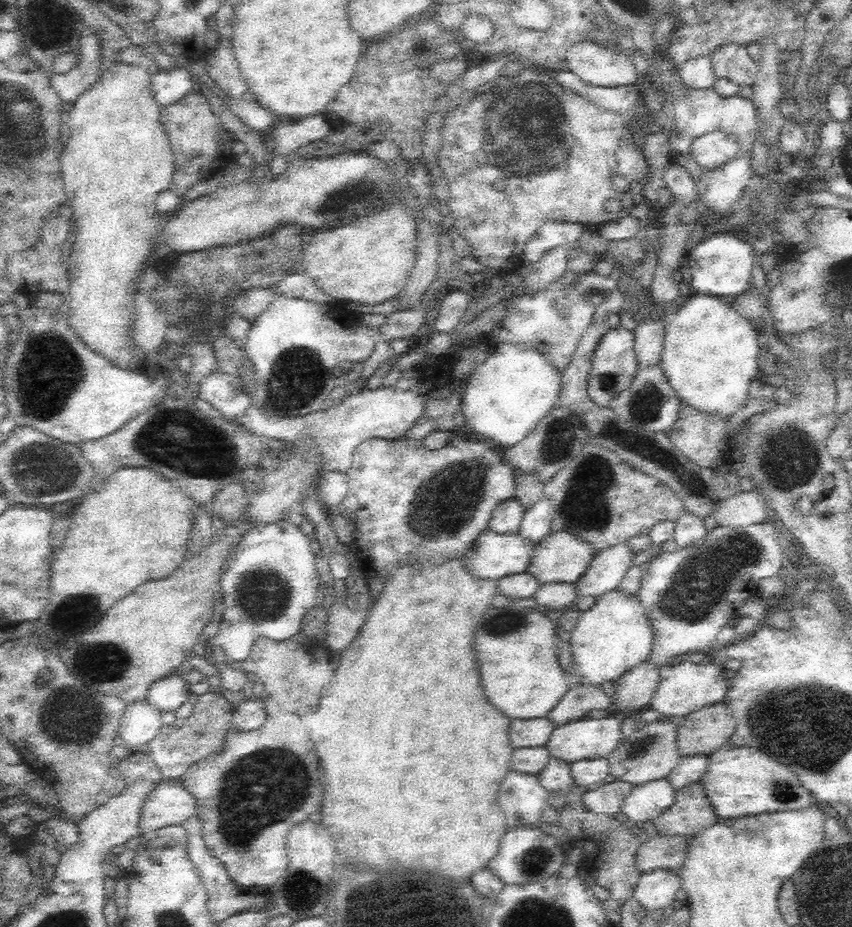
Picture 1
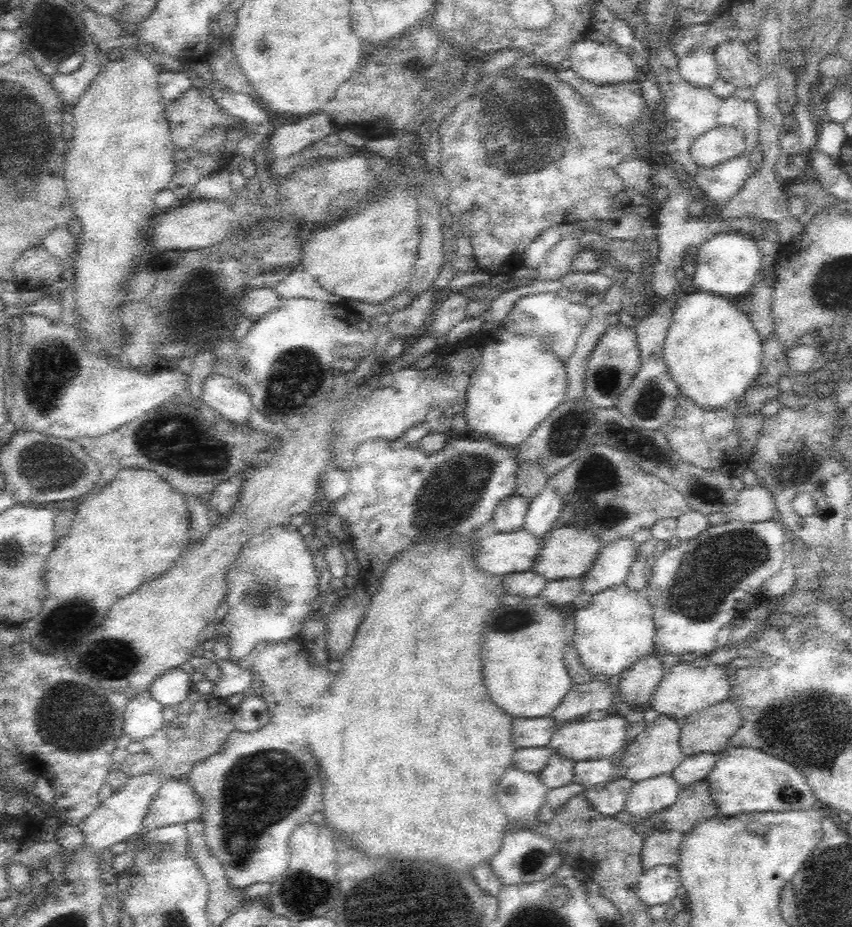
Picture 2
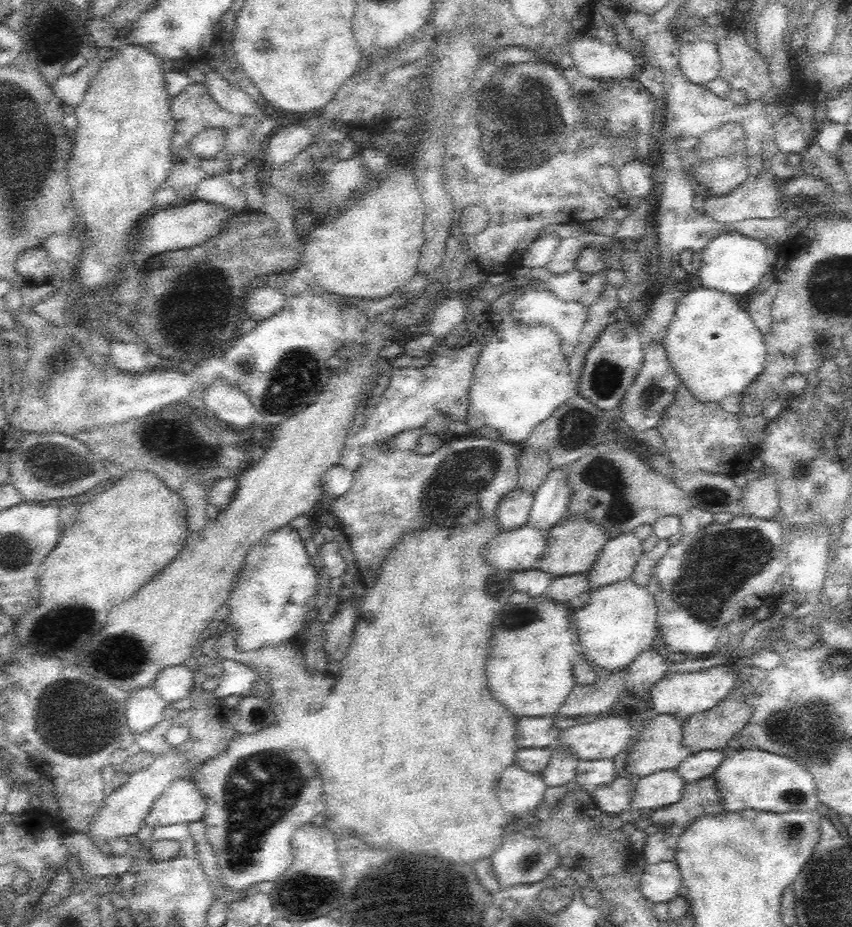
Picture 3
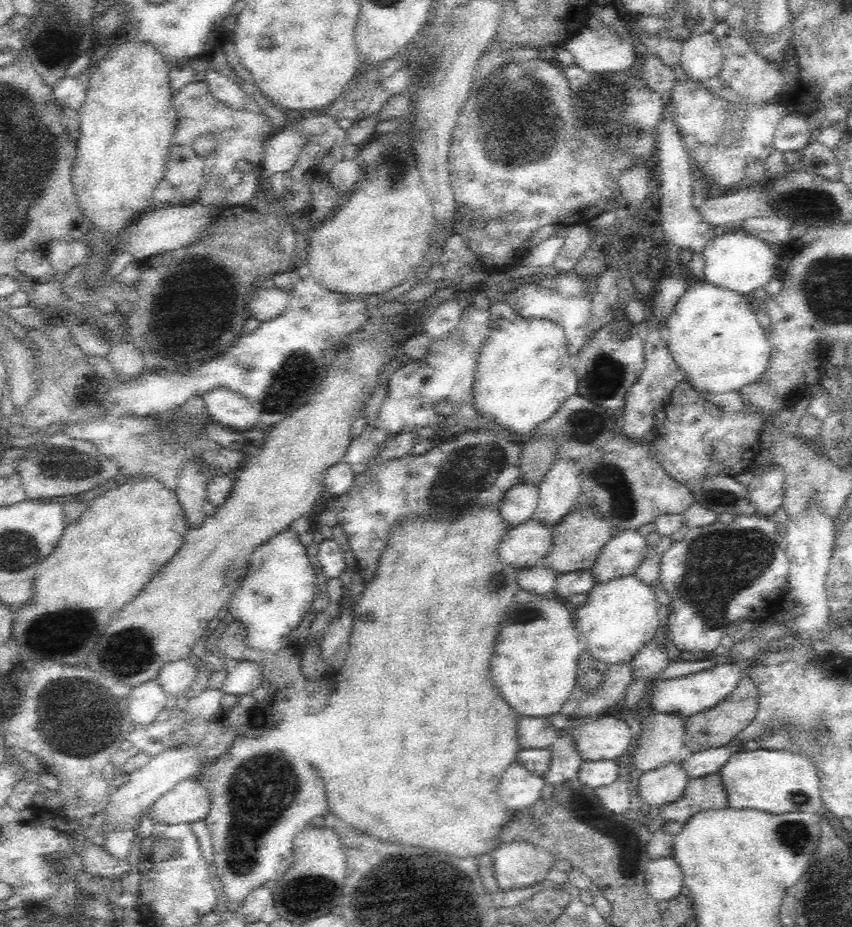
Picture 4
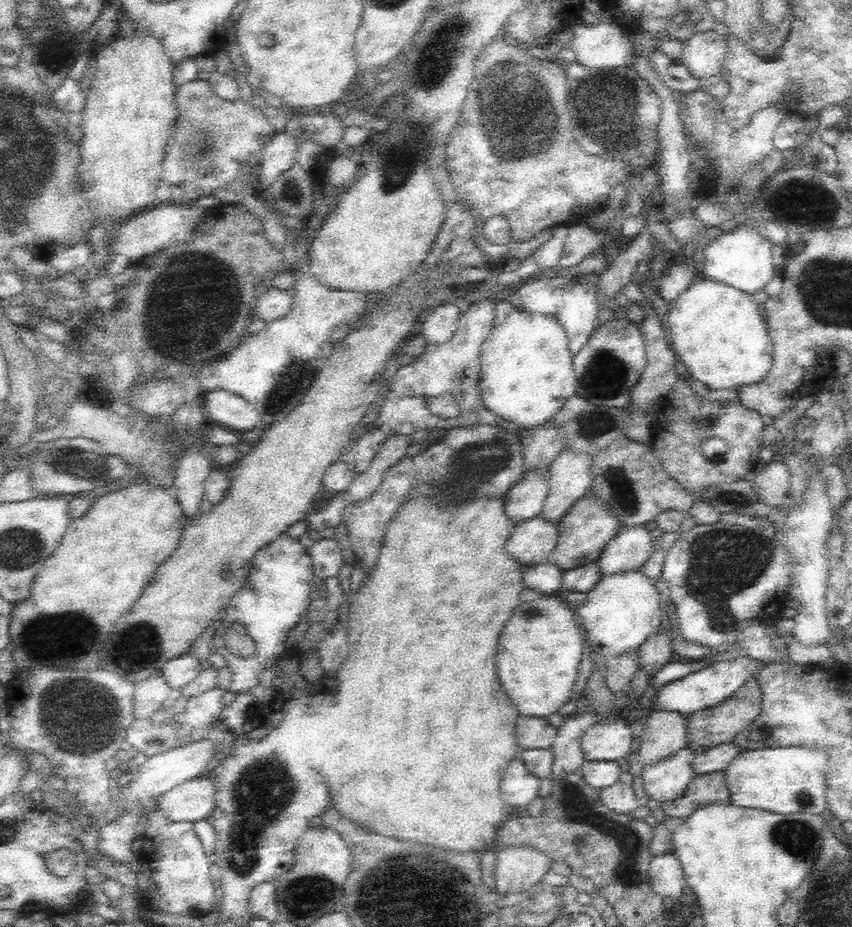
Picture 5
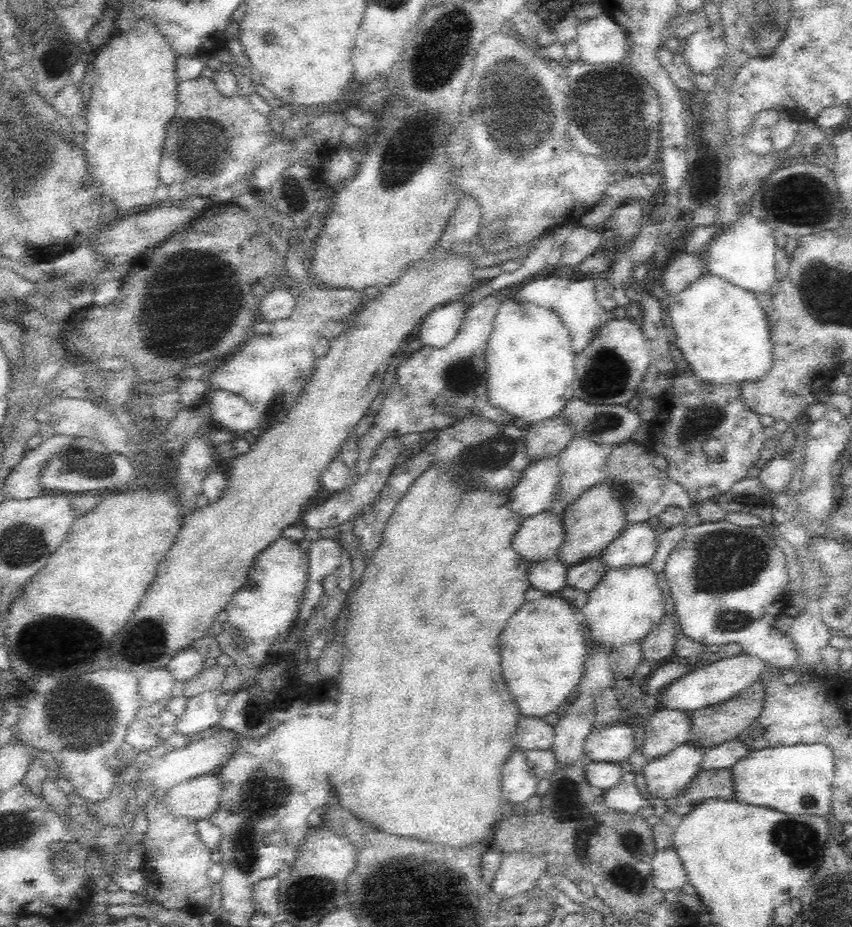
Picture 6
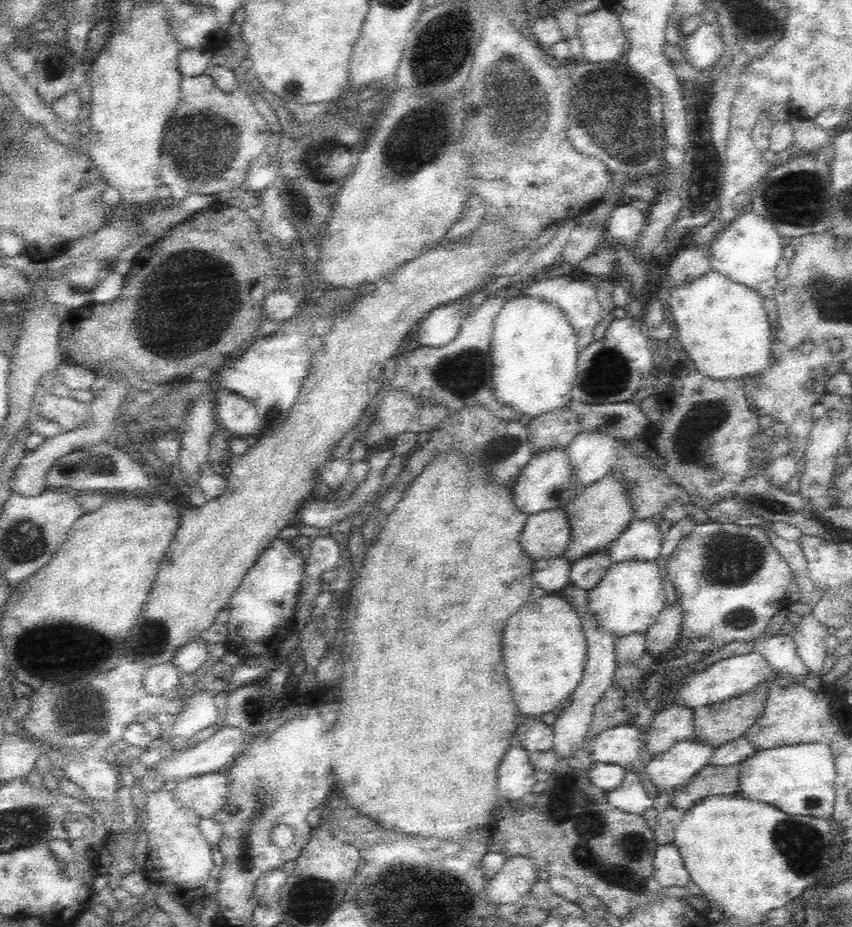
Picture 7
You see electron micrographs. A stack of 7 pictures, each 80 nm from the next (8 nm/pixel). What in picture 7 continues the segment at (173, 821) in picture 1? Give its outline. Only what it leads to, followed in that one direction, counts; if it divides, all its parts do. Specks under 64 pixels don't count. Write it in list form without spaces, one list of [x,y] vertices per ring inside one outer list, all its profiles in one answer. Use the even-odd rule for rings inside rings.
[[[224,771],[193,776],[181,780],[171,792],[176,803],[180,803],[180,806],[198,814],[200,819],[213,818],[217,811],[224,806],[226,796],[228,796],[228,777]]]

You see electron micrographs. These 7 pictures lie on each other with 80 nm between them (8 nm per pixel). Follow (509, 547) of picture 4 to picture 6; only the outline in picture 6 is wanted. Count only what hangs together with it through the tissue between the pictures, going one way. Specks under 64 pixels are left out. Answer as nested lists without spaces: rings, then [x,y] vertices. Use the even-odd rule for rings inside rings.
[[[545,511],[523,518],[519,530],[514,534],[512,549],[529,563],[555,560],[564,538],[561,516]]]

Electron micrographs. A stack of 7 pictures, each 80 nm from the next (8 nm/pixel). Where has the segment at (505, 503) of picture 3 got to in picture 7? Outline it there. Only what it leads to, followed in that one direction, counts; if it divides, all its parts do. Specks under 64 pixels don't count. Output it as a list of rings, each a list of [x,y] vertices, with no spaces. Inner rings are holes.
[[[552,447],[550,450],[534,454],[512,486],[515,506],[529,515],[542,513],[544,510],[561,509],[561,507],[563,510],[576,493],[574,473],[566,447]]]

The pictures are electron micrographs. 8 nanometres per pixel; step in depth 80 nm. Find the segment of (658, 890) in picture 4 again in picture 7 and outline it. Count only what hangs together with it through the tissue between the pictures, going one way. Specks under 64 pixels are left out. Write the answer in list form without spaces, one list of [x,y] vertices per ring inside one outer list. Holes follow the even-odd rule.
[[[674,843],[660,845],[653,860],[654,879],[660,886],[686,886],[690,875],[684,866],[682,855]]]

